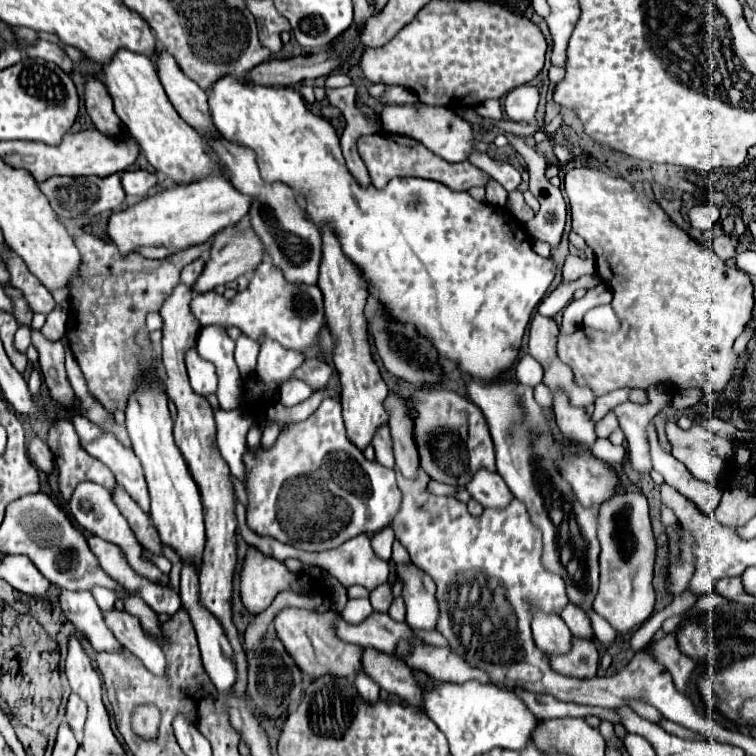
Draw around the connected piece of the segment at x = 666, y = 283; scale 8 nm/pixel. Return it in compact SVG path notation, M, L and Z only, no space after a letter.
M573 167L565 175L565 191L571 203L573 231L595 251L597 275L613 289L611 305L623 319L623 327L615 335L580 329L570 339L557 341L557 357L573 369L575 385L591 387L597 397L621 387L647 389L661 381L673 381L679 389L703 387L707 395L719 393L737 363L731 351L733 341L751 319L753 285L749 275L721 263L709 247L693 241L655 201L623 177L591 167Z

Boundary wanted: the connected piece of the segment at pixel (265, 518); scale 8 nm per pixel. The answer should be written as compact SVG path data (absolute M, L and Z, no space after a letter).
M327 397L319 405L319 411L315 411L309 419L291 425L291 429L279 435L277 443L269 451L259 449L253 455L247 449L245 465L249 495L247 525L257 535L269 535L281 543L305 551L335 549L361 533L373 535L389 527L403 499L403 493L395 479L395 471L379 465L377 461L367 461L363 453L355 449L355 445L351 445L343 427L341 403L331 397Z

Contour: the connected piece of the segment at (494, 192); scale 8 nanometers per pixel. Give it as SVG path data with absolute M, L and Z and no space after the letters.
M491 181L487 185L487 203L497 205L497 207L505 207L505 201L507 201L507 191L497 181Z

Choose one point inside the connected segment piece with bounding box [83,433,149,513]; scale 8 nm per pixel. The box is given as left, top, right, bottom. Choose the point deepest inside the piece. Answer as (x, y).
(123, 463)

